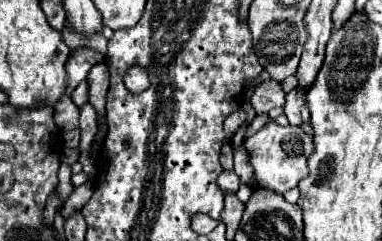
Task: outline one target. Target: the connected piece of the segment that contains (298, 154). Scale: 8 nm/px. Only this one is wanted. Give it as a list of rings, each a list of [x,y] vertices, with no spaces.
[[[275,122],[265,124],[255,136],[249,136],[245,140],[245,148],[251,158],[251,166],[255,170],[255,178],[249,184],[251,190],[273,190],[273,192],[287,192],[289,188],[295,188],[299,180],[303,180],[309,174],[307,160],[313,154],[315,146],[309,134],[303,132],[299,126],[279,126]]]

